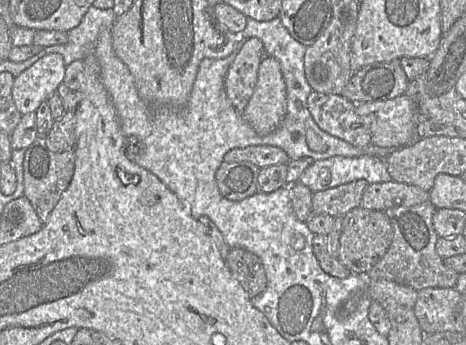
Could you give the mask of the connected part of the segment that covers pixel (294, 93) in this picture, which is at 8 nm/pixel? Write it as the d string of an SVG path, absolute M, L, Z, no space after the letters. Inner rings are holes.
M279 17L270 21L256 21L252 18L247 18L246 27L239 35L241 41L255 37L262 41L265 52L276 58L280 65L282 75L286 85L286 101L288 106L288 114L281 127L278 128L276 135L269 138L262 138L262 145L279 147L286 152L290 161L304 157L312 158L313 161L328 159L335 156L342 157L359 157L362 155L374 155L384 160L394 149L379 148L369 145L365 148L355 147L346 141L334 137L318 127L314 122L308 107L307 98L312 91L304 74L304 55L306 46L296 41L284 27ZM308 130L313 130L327 145L325 152L317 152L309 149L306 143L306 133Z

